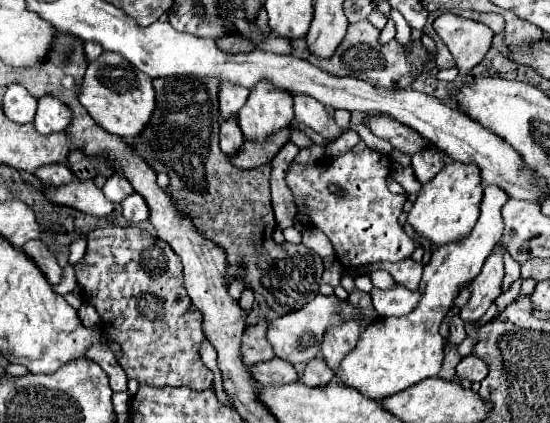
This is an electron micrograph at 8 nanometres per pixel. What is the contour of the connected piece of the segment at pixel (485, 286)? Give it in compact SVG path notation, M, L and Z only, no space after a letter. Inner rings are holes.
M496 247L496 251L486 259L482 273L468 287L470 289L470 301L458 313L464 323L474 323L486 313L486 309L500 295L502 277L504 277L502 251L500 251L500 247Z

